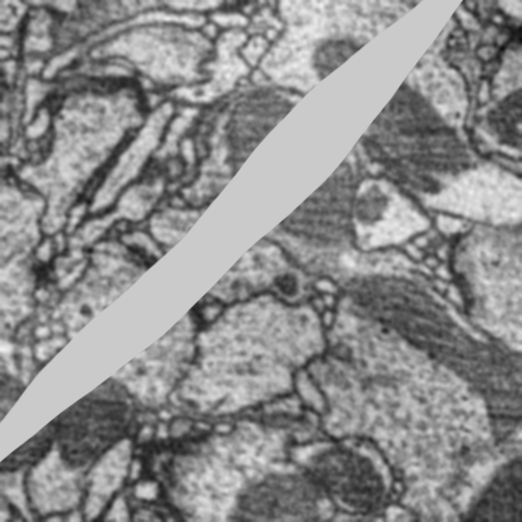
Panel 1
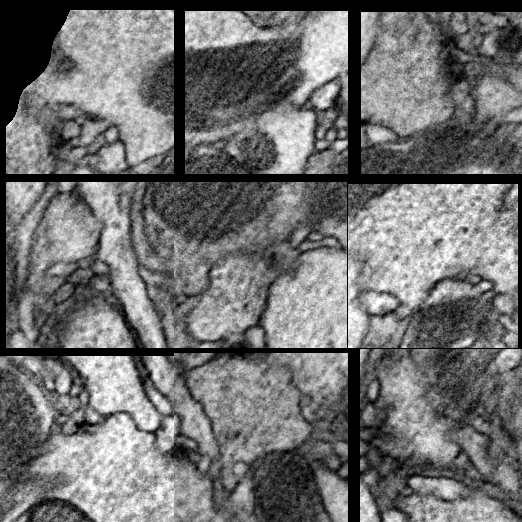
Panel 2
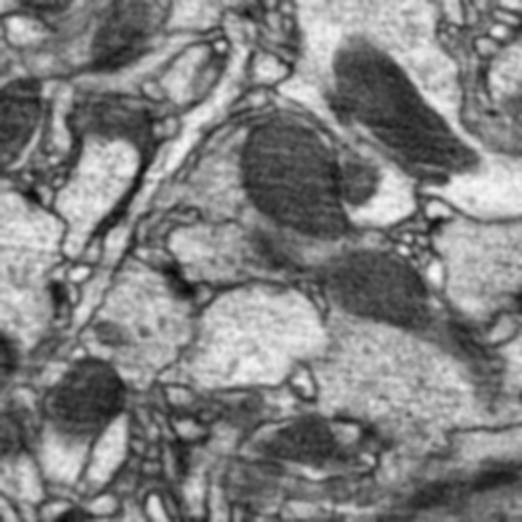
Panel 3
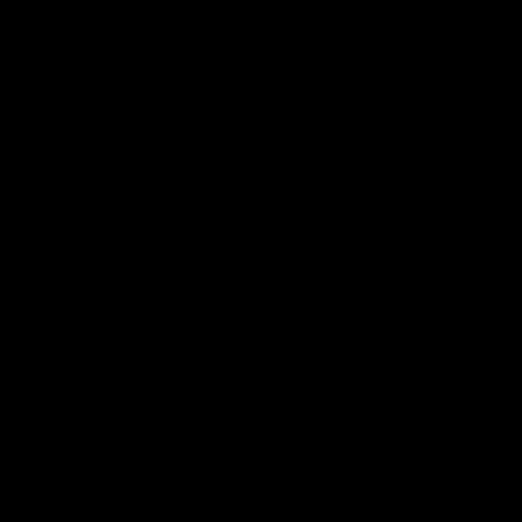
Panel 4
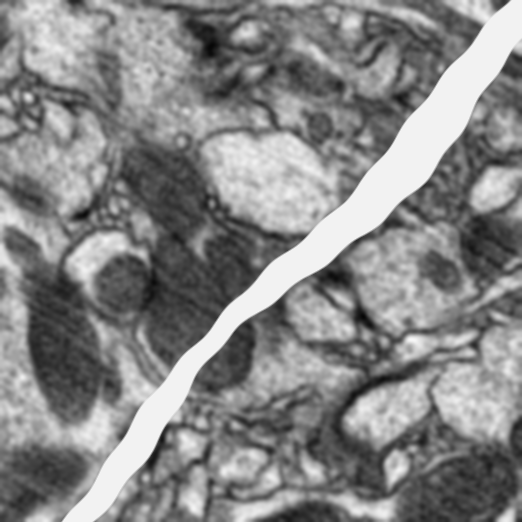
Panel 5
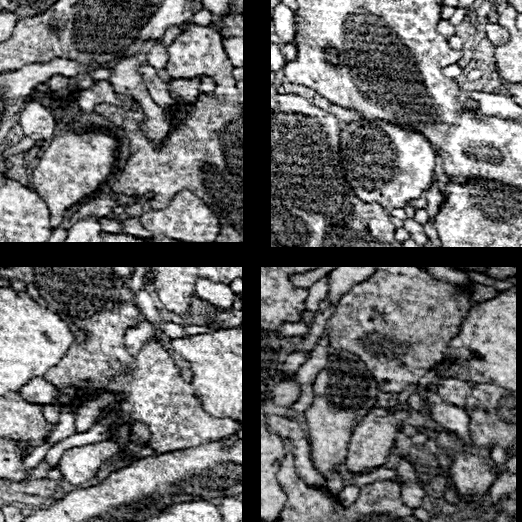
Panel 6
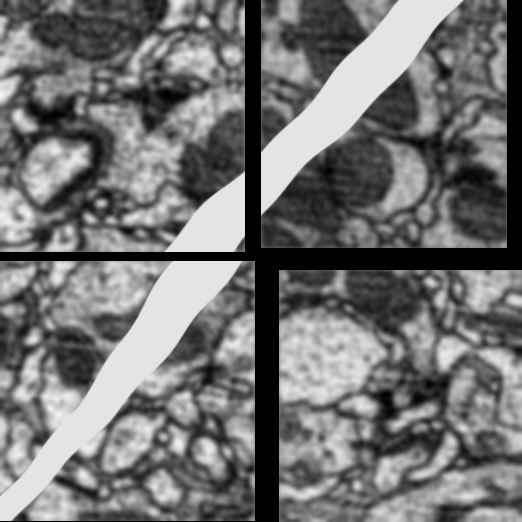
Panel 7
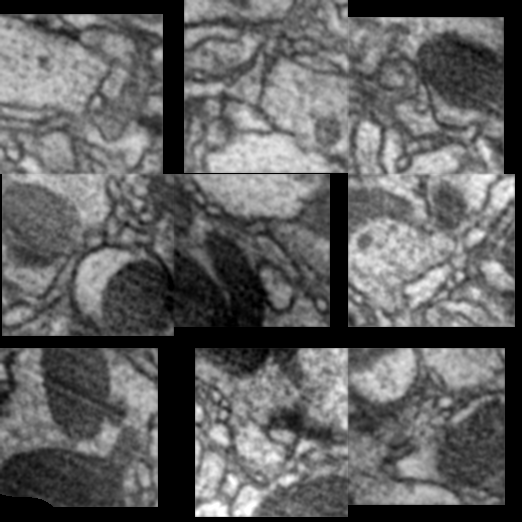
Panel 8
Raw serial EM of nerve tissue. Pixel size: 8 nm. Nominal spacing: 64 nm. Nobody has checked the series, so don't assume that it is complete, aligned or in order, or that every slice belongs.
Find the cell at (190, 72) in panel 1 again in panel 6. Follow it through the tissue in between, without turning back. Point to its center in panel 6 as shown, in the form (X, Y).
(158, 57)

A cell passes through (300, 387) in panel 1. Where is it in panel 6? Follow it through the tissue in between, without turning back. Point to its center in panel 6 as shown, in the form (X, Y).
(38, 391)

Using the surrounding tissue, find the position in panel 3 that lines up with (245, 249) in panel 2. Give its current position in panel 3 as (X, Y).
(269, 238)

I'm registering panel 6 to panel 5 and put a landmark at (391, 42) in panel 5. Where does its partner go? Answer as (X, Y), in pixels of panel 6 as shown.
(479, 517)

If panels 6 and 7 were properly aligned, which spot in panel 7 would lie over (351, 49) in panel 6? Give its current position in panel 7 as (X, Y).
(309, 35)

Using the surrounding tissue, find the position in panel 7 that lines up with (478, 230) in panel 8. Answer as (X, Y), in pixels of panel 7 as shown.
(37, 339)

